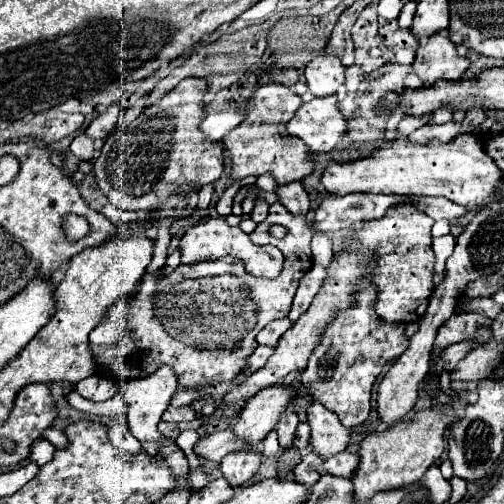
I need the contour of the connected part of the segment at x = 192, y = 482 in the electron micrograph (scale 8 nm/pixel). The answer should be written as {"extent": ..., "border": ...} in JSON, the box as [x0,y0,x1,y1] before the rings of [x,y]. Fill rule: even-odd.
{"extent":[186,469,208,491],"border":[[[202,469],[192,471],[192,473],[188,475],[188,479],[186,479],[186,485],[190,485],[190,489],[194,489],[194,491],[206,487],[206,483],[208,483],[208,477],[206,477],[206,473],[204,473]]]}

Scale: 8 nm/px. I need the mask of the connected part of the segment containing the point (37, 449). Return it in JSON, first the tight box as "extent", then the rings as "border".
{"extent":[30,439,54,465],"border":[[[38,439],[32,447],[32,455],[30,455],[30,461],[36,463],[36,465],[46,465],[50,459],[54,457],[54,445],[46,439]]]}

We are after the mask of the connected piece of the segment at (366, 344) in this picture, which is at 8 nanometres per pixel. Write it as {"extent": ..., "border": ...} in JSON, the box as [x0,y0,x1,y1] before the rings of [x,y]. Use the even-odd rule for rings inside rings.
{"extent":[302,279,408,427],"border":[[[368,279],[360,283],[362,291],[356,295],[356,305],[342,311],[338,319],[330,323],[322,335],[320,345],[314,349],[308,367],[302,371],[302,385],[310,397],[322,401],[322,405],[340,417],[344,427],[362,425],[370,413],[370,395],[376,377],[384,365],[398,359],[408,347],[404,335],[404,323],[384,323],[374,311],[376,289]]]}

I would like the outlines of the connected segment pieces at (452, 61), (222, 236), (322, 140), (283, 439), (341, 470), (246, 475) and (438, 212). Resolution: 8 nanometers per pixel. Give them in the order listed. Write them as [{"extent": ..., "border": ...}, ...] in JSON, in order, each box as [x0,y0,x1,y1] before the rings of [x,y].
[{"extent":[412,33,470,83],"border":[[[436,33],[422,45],[416,53],[412,69],[418,77],[438,83],[438,81],[460,81],[468,71],[470,61],[456,53],[456,45],[446,33]]]},{"extent":[178,217,284,279],"border":[[[216,217],[216,219],[210,219],[210,221],[204,221],[204,223],[198,223],[198,225],[190,227],[182,235],[178,249],[180,249],[182,263],[186,263],[186,265],[194,265],[194,263],[200,263],[200,261],[214,261],[214,259],[222,259],[226,255],[234,255],[234,257],[240,257],[246,263],[246,271],[250,275],[268,277],[268,279],[278,277],[278,273],[282,271],[282,263],[284,263],[284,257],[276,247],[254,245],[250,241],[250,237],[240,227],[228,225],[224,217]]]},{"extent":[288,95,348,155],"border":[[[336,95],[304,103],[288,123],[288,133],[300,137],[312,155],[328,153],[348,131]]]},{"extent":[276,411,300,449],"border":[[[284,411],[280,415],[280,421],[276,425],[276,431],[278,431],[278,441],[284,449],[290,449],[294,447],[294,433],[296,433],[296,427],[298,427],[300,419],[294,411]]]},{"extent":[322,451,360,479],"border":[[[342,451],[342,453],[338,453],[338,455],[330,457],[330,459],[326,459],[324,465],[322,465],[322,469],[324,469],[326,473],[330,473],[330,475],[352,479],[354,469],[358,467],[358,461],[360,461],[358,455],[354,455],[354,453],[350,453],[350,451]]]},{"extent":[220,451,260,487],"border":[[[236,451],[228,453],[220,461],[222,475],[232,483],[232,487],[240,487],[248,483],[260,467],[260,453],[258,451]]]},{"extent":[414,197,468,221],"border":[[[414,197],[414,199],[416,199],[416,207],[426,211],[432,219],[452,221],[468,213],[462,205],[454,205],[452,201],[446,201],[442,197]]]}]

